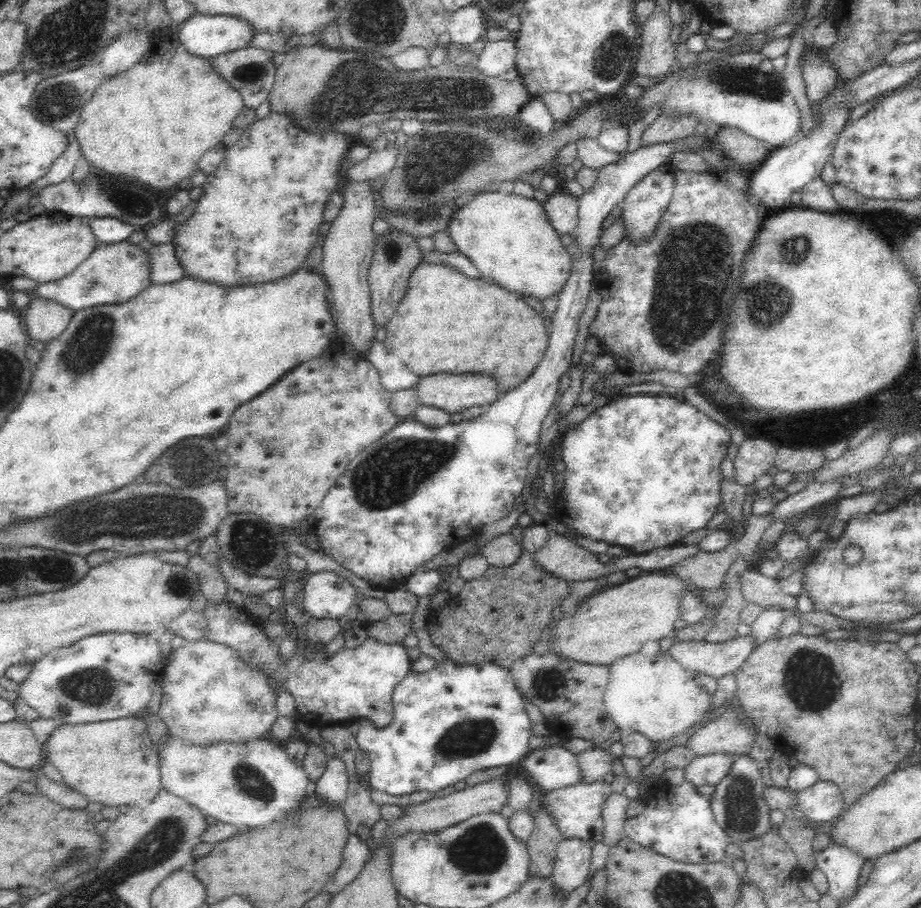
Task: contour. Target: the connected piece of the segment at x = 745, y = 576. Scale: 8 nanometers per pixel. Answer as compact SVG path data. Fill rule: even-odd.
M754 567L740 575L740 584L747 602L760 605L762 610L792 610L796 606L795 596L786 594L776 579L762 576Z

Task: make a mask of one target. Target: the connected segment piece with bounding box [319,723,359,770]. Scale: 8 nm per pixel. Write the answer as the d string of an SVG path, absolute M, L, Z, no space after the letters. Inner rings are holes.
M340 723L322 726L319 733L324 741L330 743L335 749L337 757L344 761L346 770L354 770L359 744L357 743L357 738L348 729L348 725Z

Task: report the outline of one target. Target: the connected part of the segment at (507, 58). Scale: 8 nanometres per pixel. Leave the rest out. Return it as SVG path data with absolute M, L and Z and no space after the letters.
M510 38L489 41L479 56L479 69L484 74L500 77L504 72L516 67L516 41Z

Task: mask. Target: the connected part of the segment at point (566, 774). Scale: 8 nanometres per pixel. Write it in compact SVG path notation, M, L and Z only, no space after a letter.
M563 746L532 750L519 766L542 792L584 784L577 756Z

